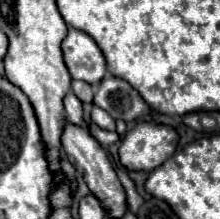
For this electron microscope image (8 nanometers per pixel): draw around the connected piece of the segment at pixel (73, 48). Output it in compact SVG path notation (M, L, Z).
M69 28L69 34L63 40L61 48L71 78L89 82L93 86L103 80L107 72L107 62L101 48L89 34Z

